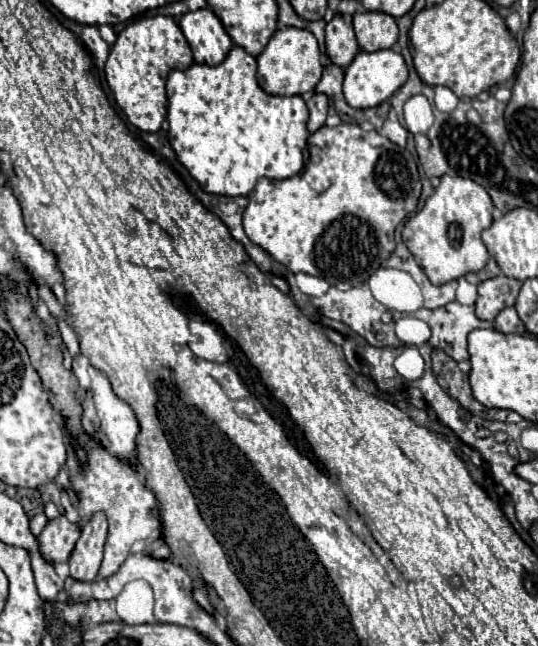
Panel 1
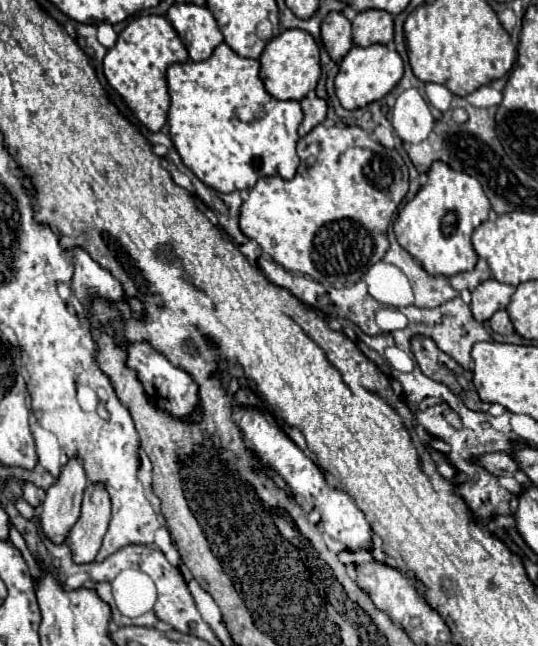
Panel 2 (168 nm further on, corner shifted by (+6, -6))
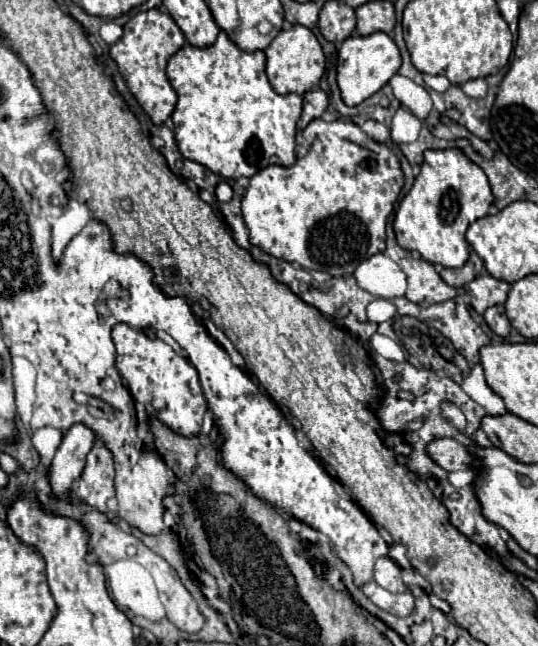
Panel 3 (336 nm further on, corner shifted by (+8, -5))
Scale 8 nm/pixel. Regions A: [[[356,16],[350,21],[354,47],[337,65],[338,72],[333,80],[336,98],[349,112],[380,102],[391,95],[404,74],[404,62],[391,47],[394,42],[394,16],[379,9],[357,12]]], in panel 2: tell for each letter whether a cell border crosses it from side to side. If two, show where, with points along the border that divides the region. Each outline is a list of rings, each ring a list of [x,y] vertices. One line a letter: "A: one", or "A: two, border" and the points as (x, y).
A: two, border (390, 45), (376, 43), (367, 46), (354, 46)

